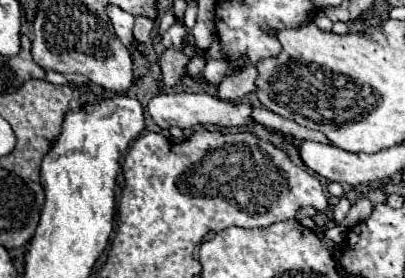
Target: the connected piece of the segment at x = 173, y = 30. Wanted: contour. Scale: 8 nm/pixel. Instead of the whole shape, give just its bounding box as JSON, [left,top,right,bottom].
[162,23,188,49]

